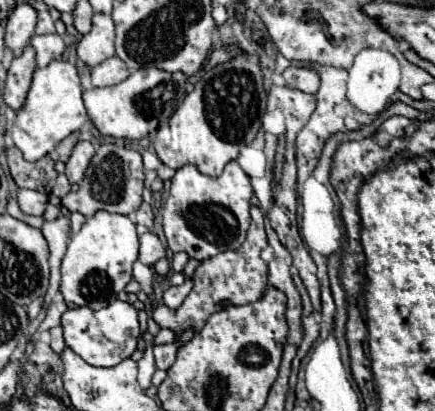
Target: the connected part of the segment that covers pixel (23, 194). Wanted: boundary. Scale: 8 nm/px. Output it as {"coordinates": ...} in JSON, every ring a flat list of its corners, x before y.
{"coordinates":[[19,189,17,203,25,215,43,215,45,205,47,205,47,195,39,193,39,191]]}

